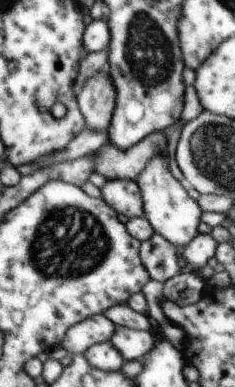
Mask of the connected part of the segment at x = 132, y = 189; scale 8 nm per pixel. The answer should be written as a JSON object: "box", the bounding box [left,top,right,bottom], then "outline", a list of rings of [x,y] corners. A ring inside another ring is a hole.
{"box":[100,180,144,219],"outline":[[[107,180],[100,189],[102,198],[111,206],[111,209],[129,219],[144,217],[143,195],[136,181]]]}

